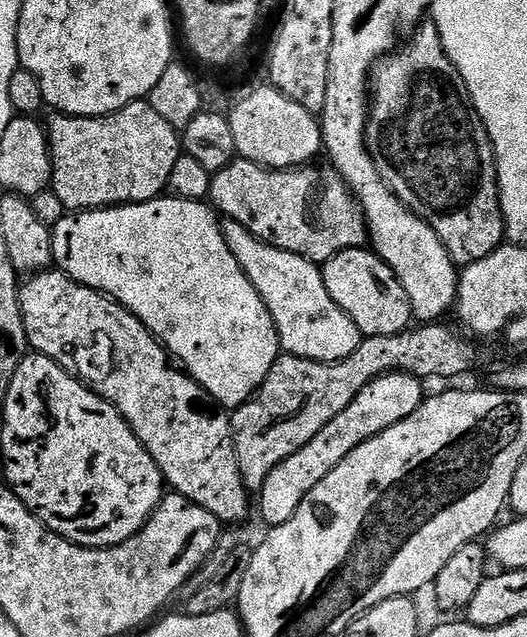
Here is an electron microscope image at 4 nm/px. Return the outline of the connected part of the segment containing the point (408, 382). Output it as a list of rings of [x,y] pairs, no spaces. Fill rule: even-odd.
[[[385,374],[381,378],[376,378],[371,384],[367,384],[367,388],[363,388],[363,392],[359,392],[359,396],[355,396],[355,400],[351,404],[347,404],[347,408],[343,408],[343,412],[339,412],[339,416],[335,416],[335,420],[331,420],[331,424],[327,424],[327,428],[323,428],[323,432],[319,432],[319,436],[315,436],[315,440],[311,440],[311,444],[299,448],[299,452],[295,452],[295,456],[287,456],[287,460],[283,460],[283,464],[276,466],[271,472],[271,476],[267,476],[267,480],[263,480],[263,488],[259,492],[261,518],[266,522],[266,527],[272,528],[287,524],[287,520],[291,520],[291,516],[295,516],[299,504],[303,504],[307,492],[311,492],[311,488],[315,488],[315,484],[319,484],[319,480],[323,480],[323,476],[327,476],[327,472],[331,472],[331,468],[339,468],[339,460],[351,456],[351,452],[355,452],[355,448],[359,448],[359,444],[379,436],[379,432],[407,420],[407,416],[411,416],[411,412],[415,412],[415,408],[419,408],[426,397],[427,391],[421,386],[424,386],[422,379],[410,374]]]

